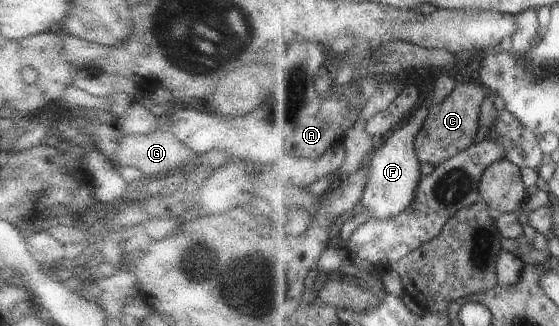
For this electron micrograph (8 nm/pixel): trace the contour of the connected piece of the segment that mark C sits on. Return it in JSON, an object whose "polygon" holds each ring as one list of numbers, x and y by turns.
{"polygon":[[465,81,459,83,445,100,432,105,427,120,416,138,418,159,433,167,439,167,452,156,471,147,477,138,479,108,489,96,493,96,493,91,490,88,481,83]]}

